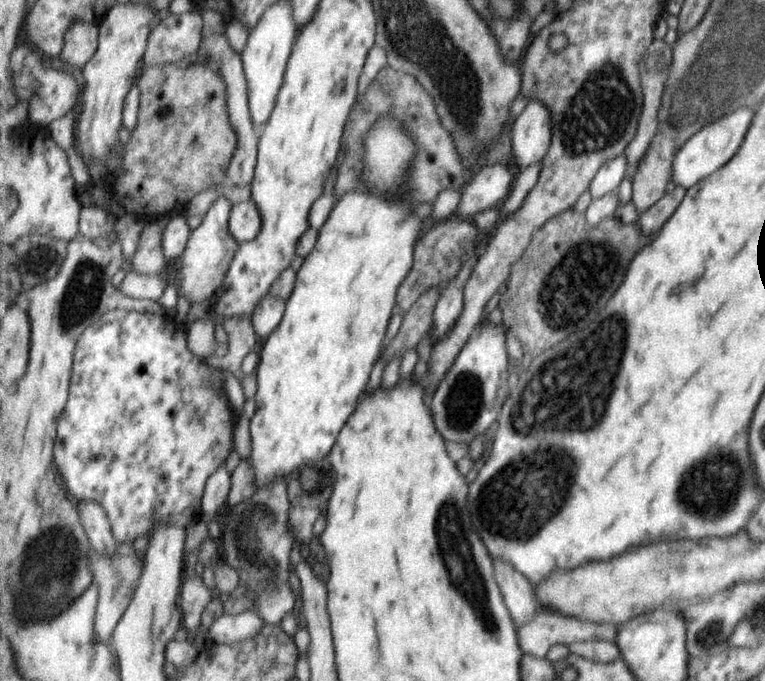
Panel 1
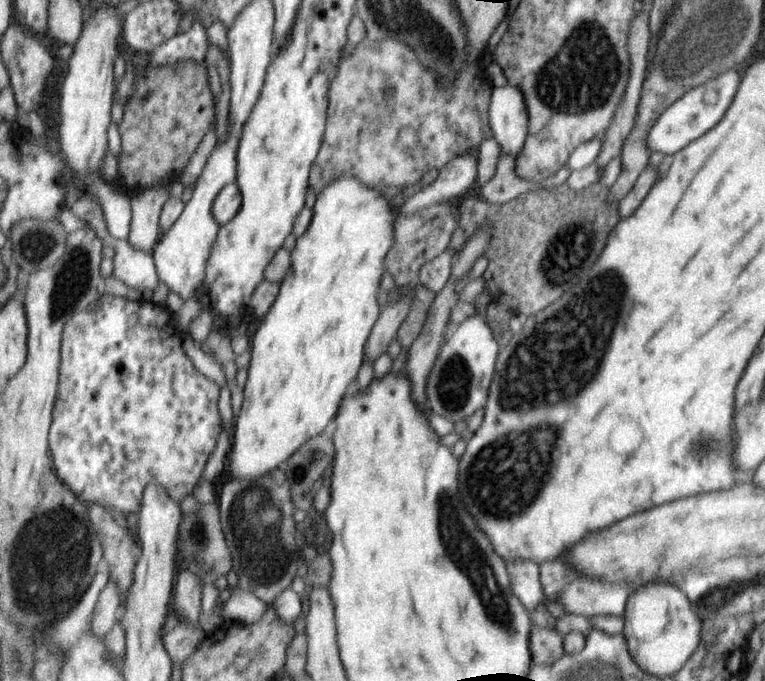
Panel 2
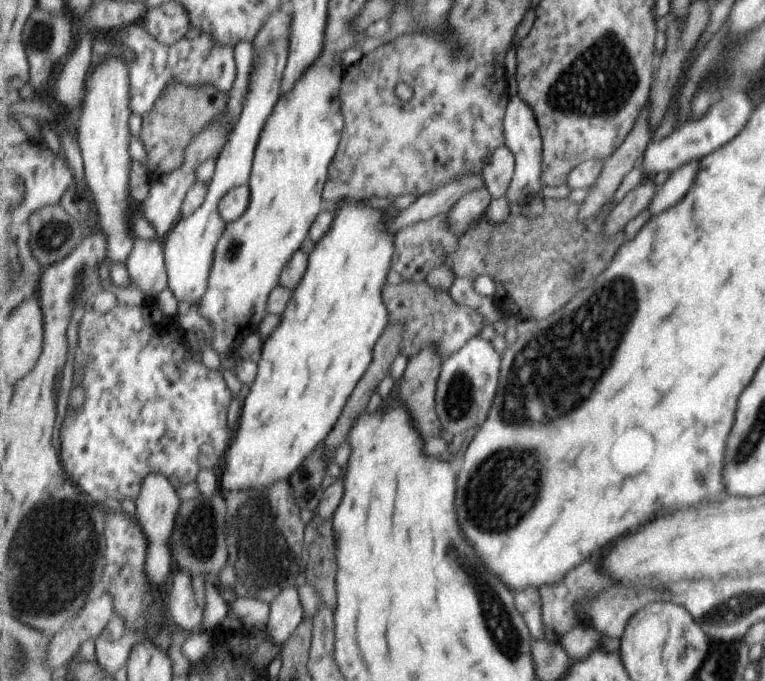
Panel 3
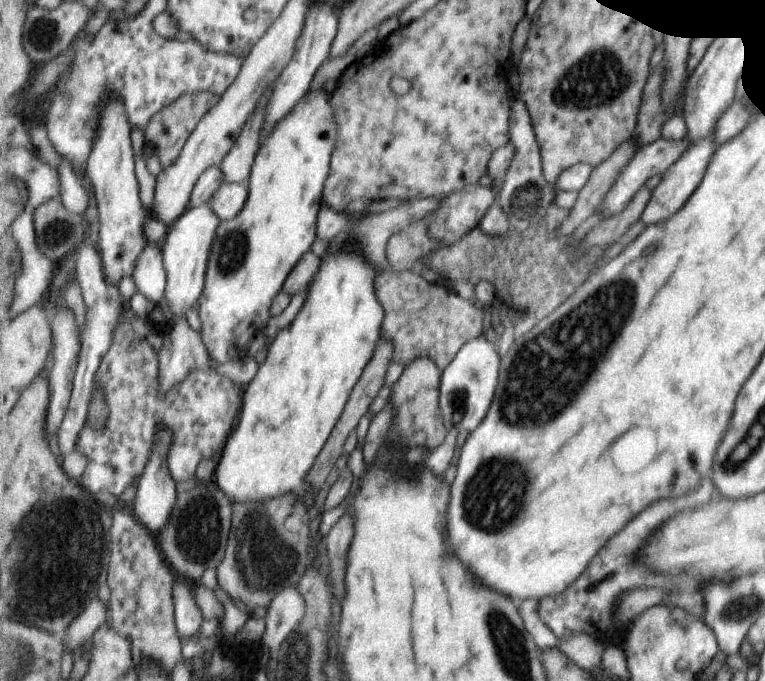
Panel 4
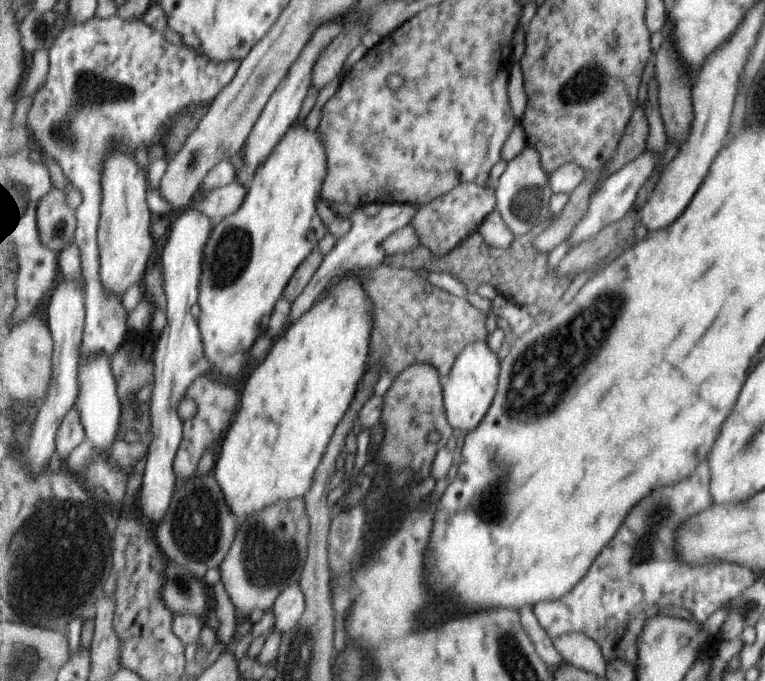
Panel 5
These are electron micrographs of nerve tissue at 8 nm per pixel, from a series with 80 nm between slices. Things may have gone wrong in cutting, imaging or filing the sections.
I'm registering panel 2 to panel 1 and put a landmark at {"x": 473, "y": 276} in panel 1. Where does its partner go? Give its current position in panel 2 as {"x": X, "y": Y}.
{"x": 461, "y": 249}

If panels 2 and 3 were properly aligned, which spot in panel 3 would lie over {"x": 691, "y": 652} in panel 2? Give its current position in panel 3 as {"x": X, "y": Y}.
{"x": 688, "y": 667}

